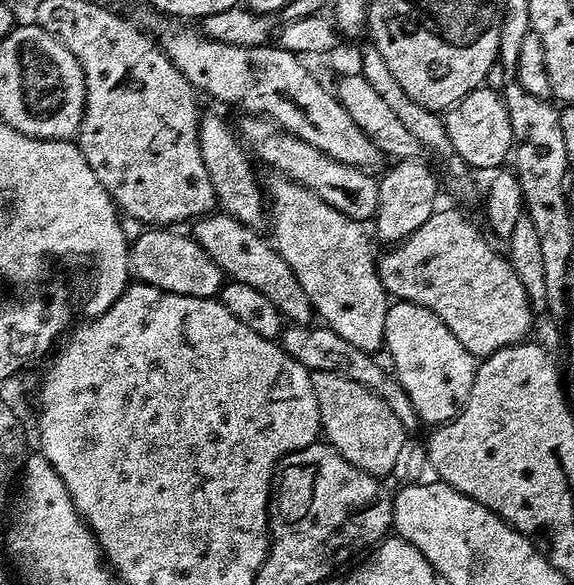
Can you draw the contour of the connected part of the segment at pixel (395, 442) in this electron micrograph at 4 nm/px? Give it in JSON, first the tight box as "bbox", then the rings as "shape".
{"bbox":[312,372,407,477],"shape":[[[315,372],[312,377],[324,439],[341,453],[344,460],[357,468],[371,476],[388,477],[407,439],[403,421],[385,405],[384,400],[357,380],[348,380],[330,372]]]}

